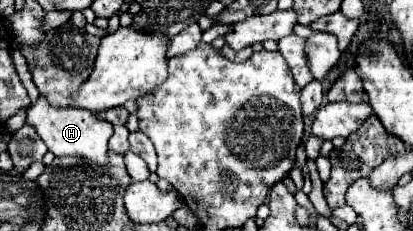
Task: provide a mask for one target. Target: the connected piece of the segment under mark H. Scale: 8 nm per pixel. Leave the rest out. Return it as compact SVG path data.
M39 99L35 105L27 109L27 123L33 125L39 133L39 137L45 141L47 149L55 153L57 157L73 155L85 161L93 161L97 165L107 165L107 139L113 133L113 125L97 119L93 113L87 113L83 109L57 109L47 105L47 101Z

